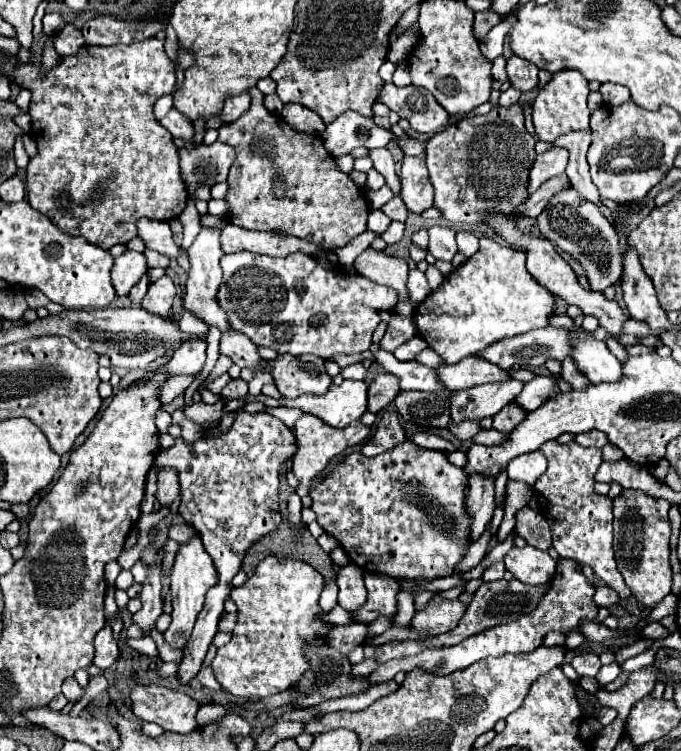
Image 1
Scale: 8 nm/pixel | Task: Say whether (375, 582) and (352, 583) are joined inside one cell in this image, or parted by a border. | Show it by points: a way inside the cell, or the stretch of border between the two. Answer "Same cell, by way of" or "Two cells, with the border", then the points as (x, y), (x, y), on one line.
Two cells, with the border (354, 612), (358, 612), (358, 609), (361, 609), (367, 603), (367, 589), (365, 587), (363, 578), (365, 572)

